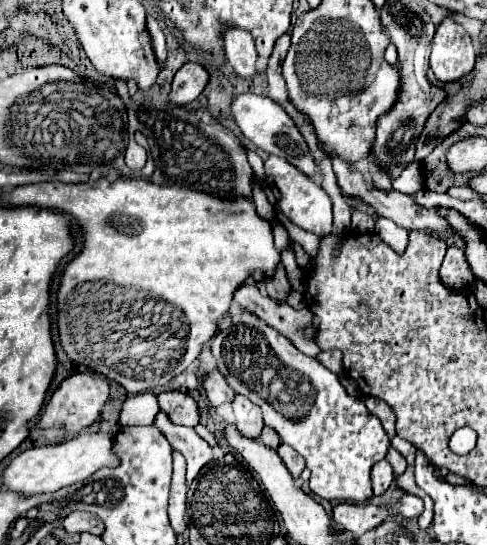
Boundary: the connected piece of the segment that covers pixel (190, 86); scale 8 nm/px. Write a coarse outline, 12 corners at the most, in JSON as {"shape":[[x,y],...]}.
{"shape":[[183,64],[173,76],[169,104],[193,102],[209,74],[201,64]]}

